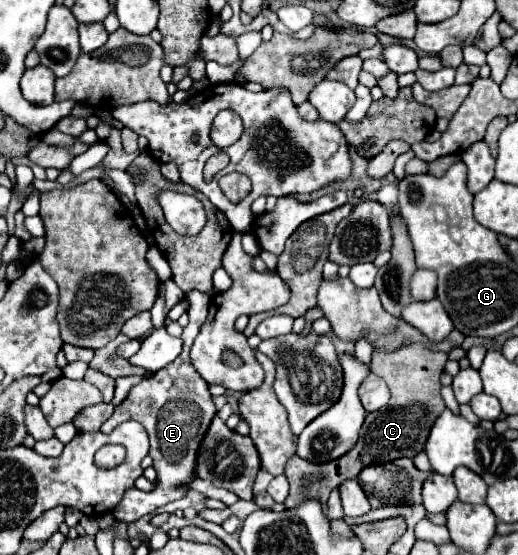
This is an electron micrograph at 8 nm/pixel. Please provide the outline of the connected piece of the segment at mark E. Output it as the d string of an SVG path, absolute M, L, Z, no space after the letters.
M197 290L187 292L185 298L189 300L189 308L187 308L189 322L180 336L183 341L181 354L167 368L161 368L151 378L143 378L137 386L133 386L129 396L119 406L115 406L113 416L101 426L101 432L109 434L123 420L139 420L149 435L149 455L153 458L153 464L165 464L165 480L161 478L159 486L155 488L155 502L137 502L137 506L131 506L131 502L119 502L117 508L113 510L113 516L127 524L139 520L145 514L153 514L153 510L157 510L159 506L173 502L177 498L183 498L187 494L185 484L195 478L193 470L195 470L197 448L203 438L201 434L209 428L211 418L217 412L211 402L209 384L199 376L199 372L189 360L189 350L199 332L199 326L207 318L211 298L205 296L205 292L197 292Z

